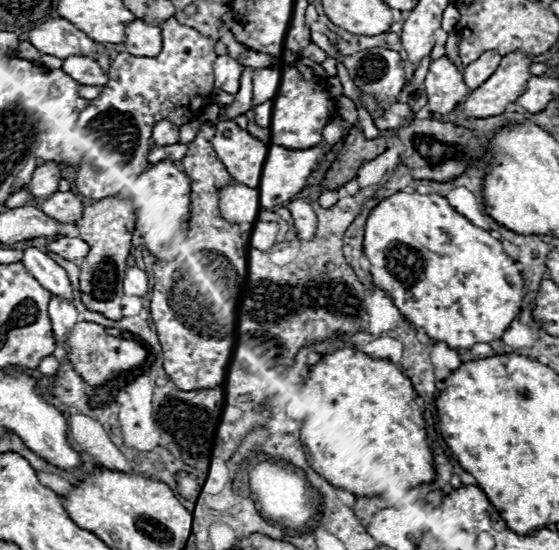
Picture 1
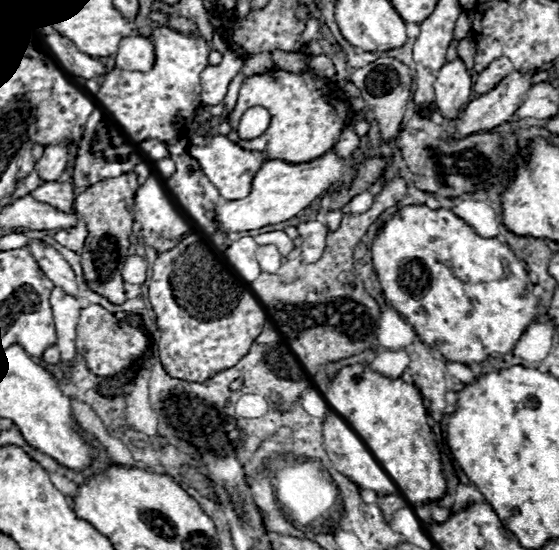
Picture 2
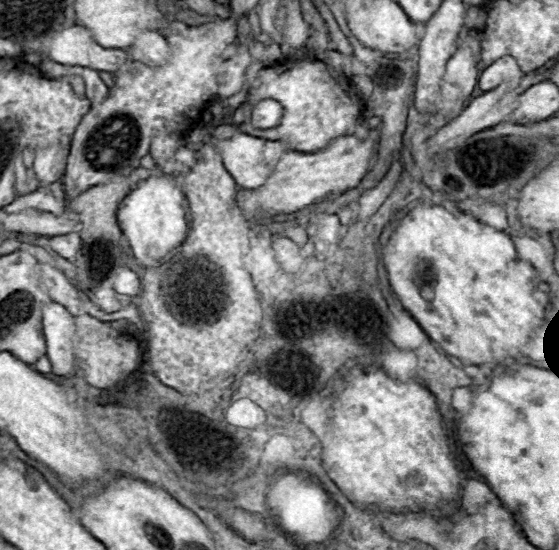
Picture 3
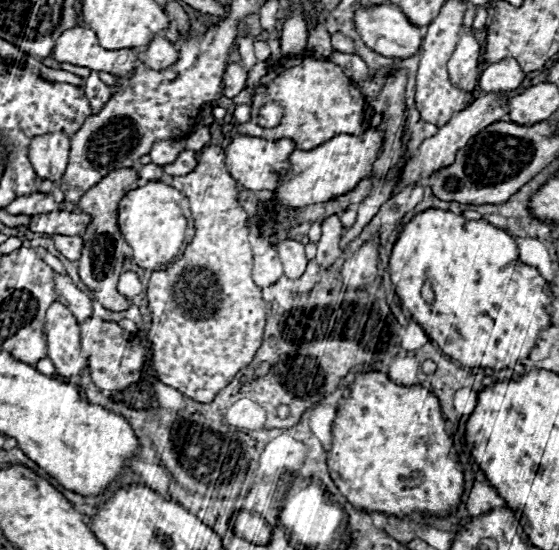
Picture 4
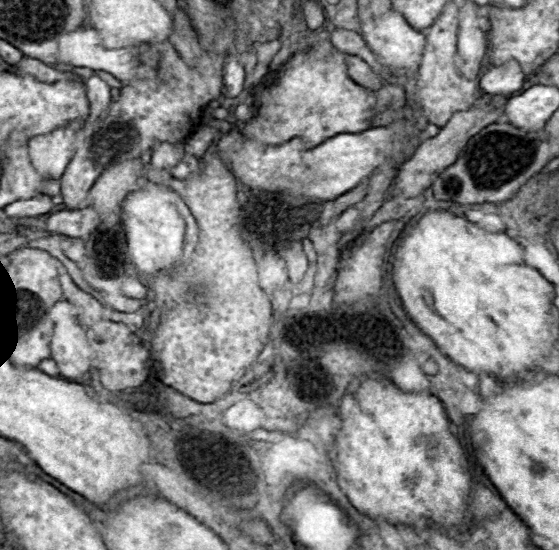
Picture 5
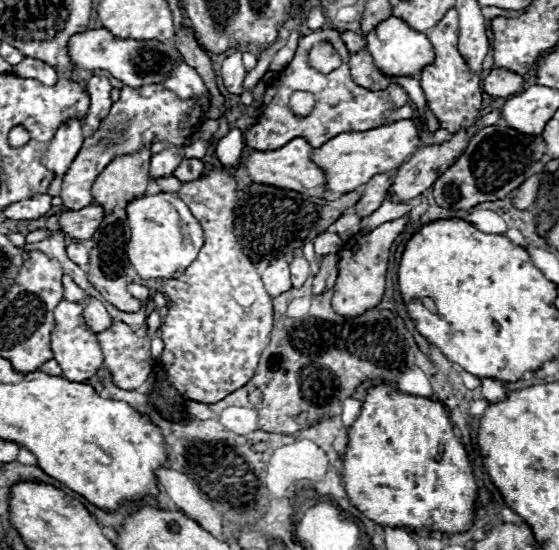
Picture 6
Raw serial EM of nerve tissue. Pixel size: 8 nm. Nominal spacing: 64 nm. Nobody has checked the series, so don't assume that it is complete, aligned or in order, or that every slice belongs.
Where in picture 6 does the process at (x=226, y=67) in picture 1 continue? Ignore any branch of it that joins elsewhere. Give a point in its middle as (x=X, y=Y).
(x=233, y=72)

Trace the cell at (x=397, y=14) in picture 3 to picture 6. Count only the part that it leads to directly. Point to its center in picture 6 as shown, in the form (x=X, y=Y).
(x=399, y=52)

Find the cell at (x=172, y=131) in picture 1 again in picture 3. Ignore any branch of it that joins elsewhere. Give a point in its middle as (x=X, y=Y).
(x=164, y=148)

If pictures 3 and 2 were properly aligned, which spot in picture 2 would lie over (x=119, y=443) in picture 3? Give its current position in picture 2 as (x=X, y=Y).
(x=128, y=436)

